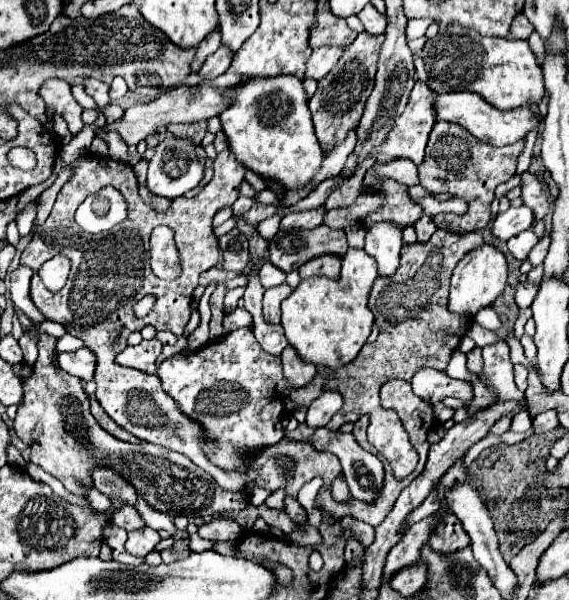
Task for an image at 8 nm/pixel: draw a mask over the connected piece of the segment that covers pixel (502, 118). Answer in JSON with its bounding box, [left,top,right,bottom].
[436,92,540,146]

